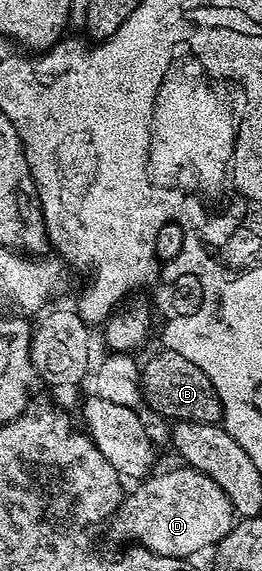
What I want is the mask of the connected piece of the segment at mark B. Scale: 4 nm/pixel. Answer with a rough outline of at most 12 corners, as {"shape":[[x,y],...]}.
{"shape":[[162,349],[141,366],[142,396],[171,422],[213,425],[212,379]]}

